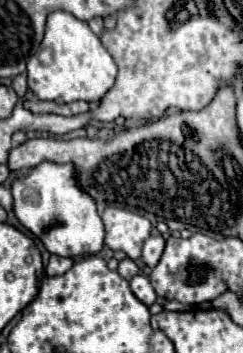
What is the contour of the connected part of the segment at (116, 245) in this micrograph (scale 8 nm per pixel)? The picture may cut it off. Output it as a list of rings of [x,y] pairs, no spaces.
[[[106,207],[102,213],[106,229],[106,245],[112,251],[124,251],[130,259],[140,259],[142,245],[148,239],[152,225],[146,217],[135,209]]]

